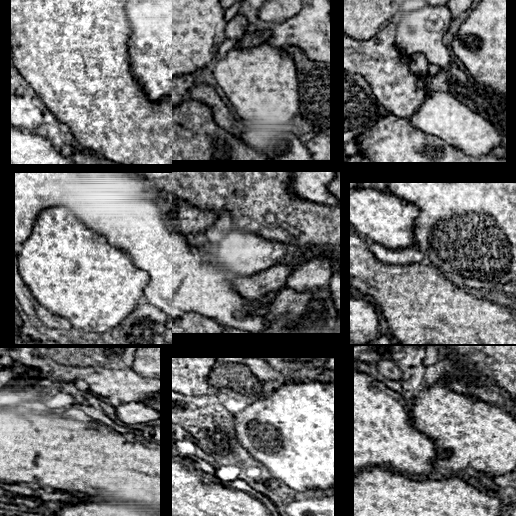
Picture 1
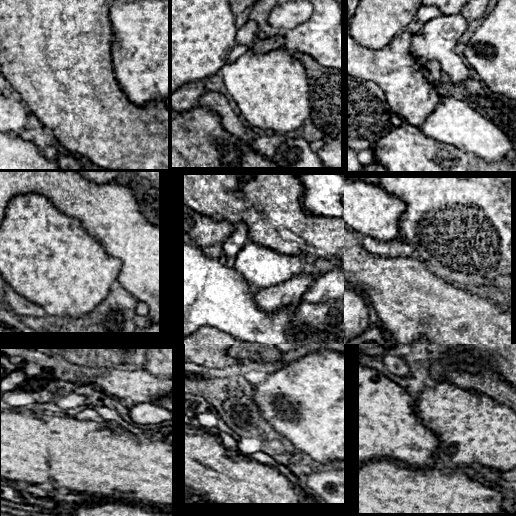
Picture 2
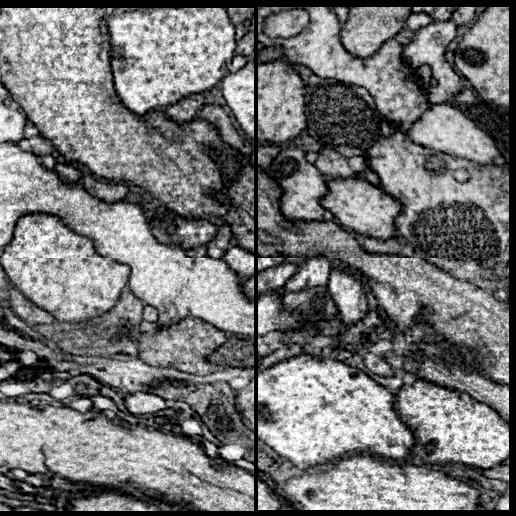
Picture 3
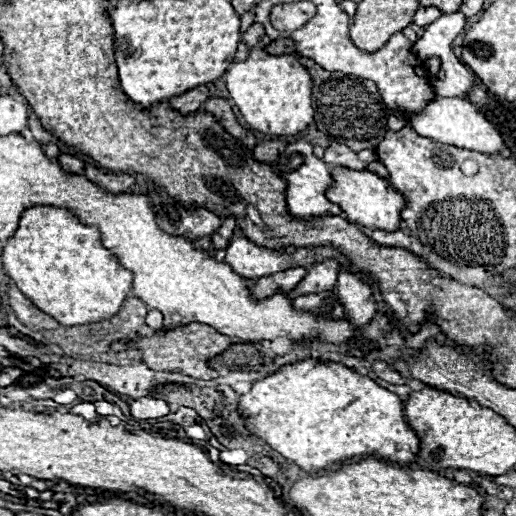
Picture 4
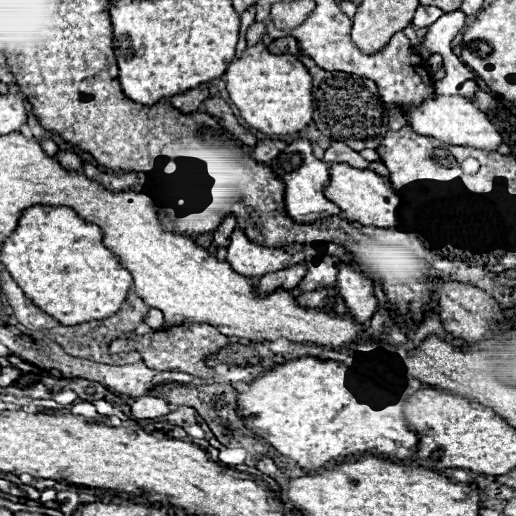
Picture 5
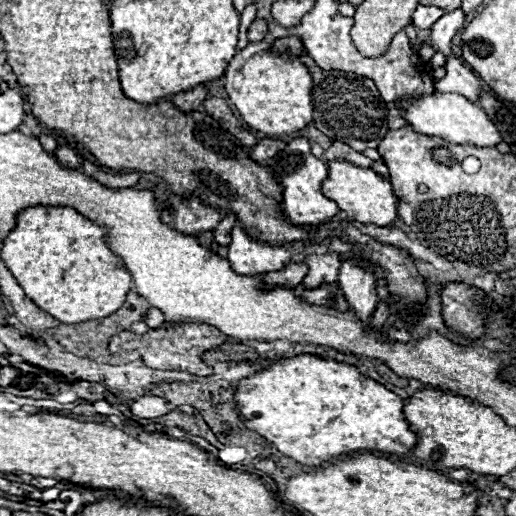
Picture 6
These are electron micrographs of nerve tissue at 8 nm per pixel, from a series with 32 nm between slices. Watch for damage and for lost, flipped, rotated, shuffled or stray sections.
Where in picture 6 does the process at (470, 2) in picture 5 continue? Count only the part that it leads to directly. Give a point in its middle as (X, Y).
(474, 0)

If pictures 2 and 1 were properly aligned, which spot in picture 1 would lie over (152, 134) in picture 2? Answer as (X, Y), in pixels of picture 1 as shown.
(166, 129)

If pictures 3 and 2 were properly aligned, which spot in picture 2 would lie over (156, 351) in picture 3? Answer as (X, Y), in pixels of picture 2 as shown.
(161, 361)

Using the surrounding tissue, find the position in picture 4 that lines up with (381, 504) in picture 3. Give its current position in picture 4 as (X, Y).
(388, 510)

